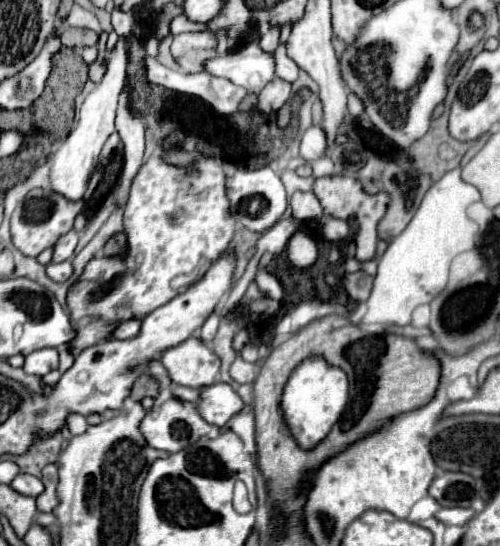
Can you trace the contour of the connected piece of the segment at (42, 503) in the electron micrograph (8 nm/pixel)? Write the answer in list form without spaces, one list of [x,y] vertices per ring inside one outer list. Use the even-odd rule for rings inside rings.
[[[50,479],[44,483],[44,491],[36,497],[38,511],[54,511],[58,505],[58,495],[56,495],[56,479]]]

